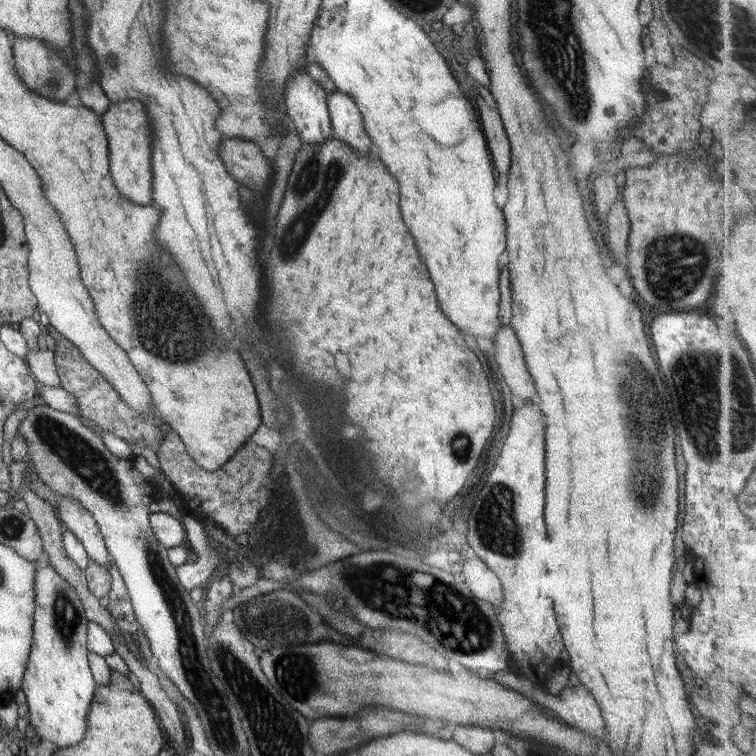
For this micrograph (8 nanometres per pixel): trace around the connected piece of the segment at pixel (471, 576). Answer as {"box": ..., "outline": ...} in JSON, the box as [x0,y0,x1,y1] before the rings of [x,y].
{"box":[462,557,503,608],"outline":[[[471,557],[469,562],[465,562],[462,573],[465,576],[466,587],[473,593],[473,596],[494,608],[501,605],[503,593],[500,579],[487,568],[487,565],[479,557]]]}

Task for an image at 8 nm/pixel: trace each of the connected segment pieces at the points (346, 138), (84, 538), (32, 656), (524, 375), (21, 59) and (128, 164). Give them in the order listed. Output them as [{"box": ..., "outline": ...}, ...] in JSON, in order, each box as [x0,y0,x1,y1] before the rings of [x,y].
[{"box":[326,90,371,155],"outline":[[[335,90],[326,96],[326,105],[333,138],[348,144],[358,155],[369,153],[371,141],[363,128],[361,113],[354,100]]]},{"box":[57,497,110,569],"outline":[[[61,497],[57,506],[57,518],[65,524],[65,528],[75,538],[79,539],[88,558],[108,569],[110,556],[105,548],[103,539],[99,535],[94,518],[71,497]]]},{"box":[20,564,96,748],"outline":[[[48,564],[36,565],[34,594],[32,645],[20,684],[21,692],[25,695],[27,712],[29,712],[27,729],[33,730],[37,740],[47,740],[58,748],[75,746],[85,736],[85,730],[88,727],[87,716],[96,685],[88,667],[88,650],[86,649],[88,620],[85,618],[77,593]]]},{"box":[494,325,538,402],"outline":[[[501,325],[496,330],[494,359],[497,370],[507,384],[510,393],[522,398],[524,402],[534,402],[538,398],[534,380],[527,370],[521,345],[511,325]]]},{"box":[8,35,75,102],"outline":[[[10,35],[8,43],[12,49],[15,72],[31,92],[53,102],[62,102],[74,91],[75,73],[73,67],[69,68],[68,64],[53,49],[49,49],[42,40],[28,36]]]},{"box":[100,100,151,205],"outline":[[[116,100],[100,117],[107,139],[108,169],[113,186],[133,204],[149,205],[151,200],[149,117],[138,100]]]}]

